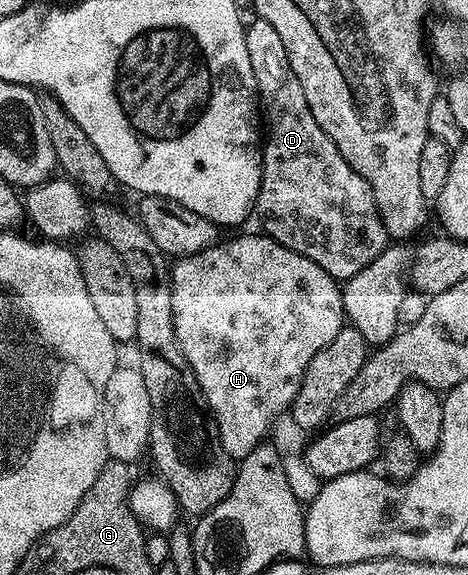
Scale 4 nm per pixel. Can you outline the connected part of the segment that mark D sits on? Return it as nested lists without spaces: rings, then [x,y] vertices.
[[[252,19],[247,22],[244,34],[262,117],[268,120],[262,141],[264,170],[255,216],[260,216],[267,236],[306,255],[306,259],[318,263],[318,267],[337,282],[349,281],[362,267],[374,263],[390,244],[370,183],[342,159],[342,151],[338,151],[330,135],[318,127],[286,59],[286,47],[282,47],[278,31],[274,31],[270,23]]]

